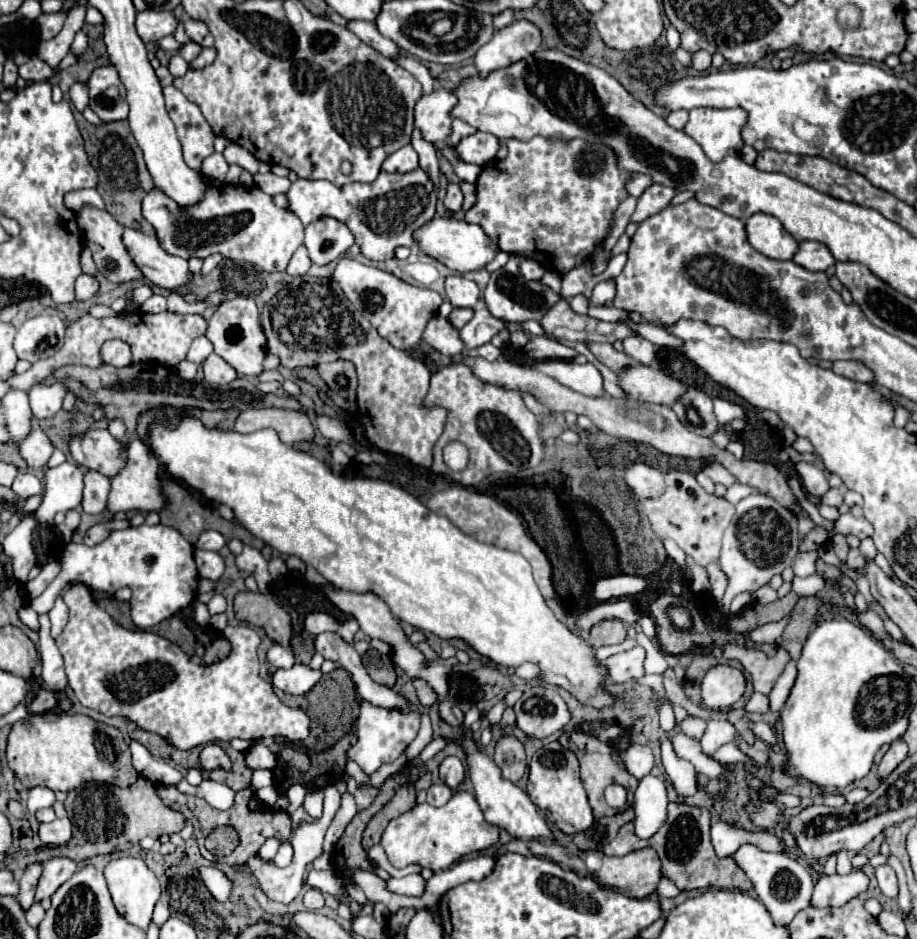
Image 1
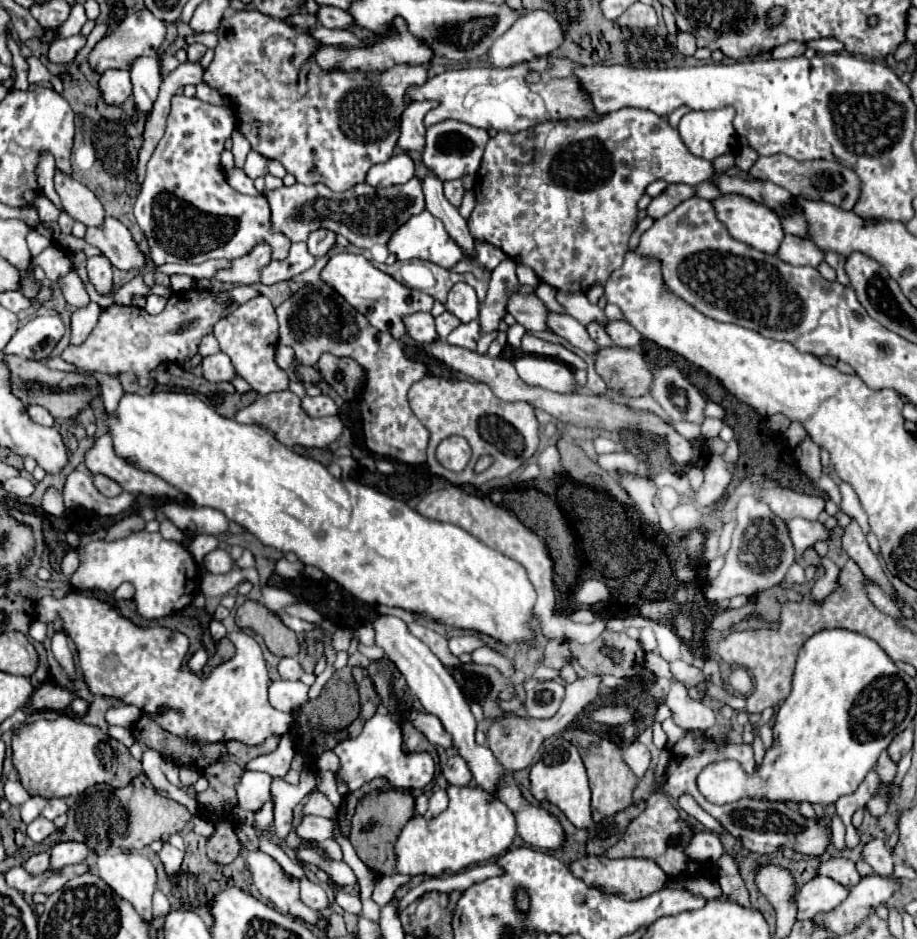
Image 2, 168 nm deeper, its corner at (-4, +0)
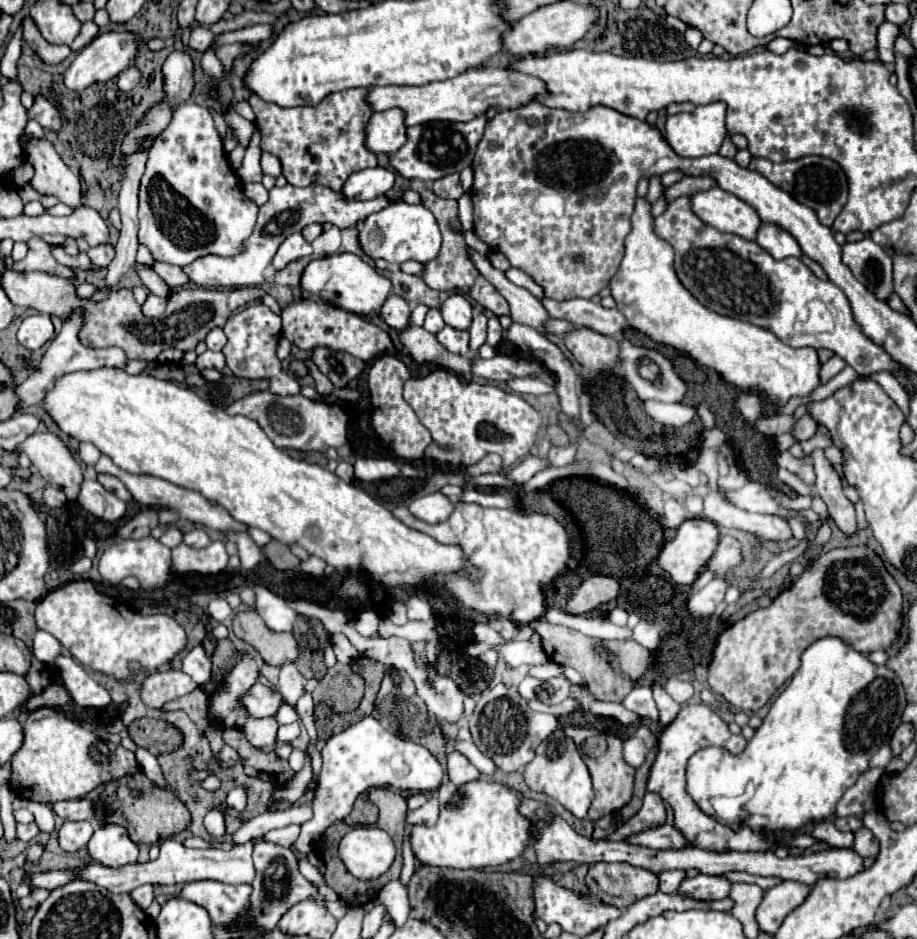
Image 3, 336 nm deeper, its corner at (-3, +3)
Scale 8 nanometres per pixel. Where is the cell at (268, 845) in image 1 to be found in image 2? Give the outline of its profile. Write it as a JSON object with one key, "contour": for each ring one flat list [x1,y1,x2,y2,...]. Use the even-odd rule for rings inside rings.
{"contour":[[307,769,301,771,299,785,289,785,285,781,273,781,273,801,275,801,275,837,285,841,287,835,293,831,293,807,311,793,315,787,315,775]]}

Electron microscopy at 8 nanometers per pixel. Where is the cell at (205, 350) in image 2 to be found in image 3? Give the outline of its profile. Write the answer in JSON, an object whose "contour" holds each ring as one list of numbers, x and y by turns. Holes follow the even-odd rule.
{"contour":[[214,328,214,330,208,332,208,336,206,336,206,346,208,346,210,350,222,350,224,344,226,344,226,334,224,334,222,328]]}

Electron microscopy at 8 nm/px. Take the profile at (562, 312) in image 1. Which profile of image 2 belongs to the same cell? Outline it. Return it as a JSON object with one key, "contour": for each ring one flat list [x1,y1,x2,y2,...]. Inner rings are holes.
{"contour":[[519,293,509,295,507,311,527,331,547,331,547,321,543,321,543,317,547,317,547,313,551,311,545,307,545,303,537,295,531,295,531,297,523,297]]}

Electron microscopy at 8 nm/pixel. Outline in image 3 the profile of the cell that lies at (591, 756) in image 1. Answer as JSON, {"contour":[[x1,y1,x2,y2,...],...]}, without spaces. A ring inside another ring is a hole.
{"contour":[[572,728,568,732,576,744,606,744,604,746,604,752,584,752,582,754,582,760,586,762,588,770,590,770,590,776,592,776,592,782,594,782,594,800,592,800,592,806,588,810,588,820,596,822,598,818,606,816,606,814,612,814,614,810,620,810,622,806,626,806,632,798,632,784,634,784,634,768,628,766,622,758,622,740,618,736,612,736,612,734,592,734,588,736,588,732,584,728]]}

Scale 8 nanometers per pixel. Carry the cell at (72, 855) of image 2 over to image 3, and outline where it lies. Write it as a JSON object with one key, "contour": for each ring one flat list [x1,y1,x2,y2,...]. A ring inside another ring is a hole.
{"contour":[[82,820,82,822,64,822,62,828,60,828,58,842,64,850,76,852,76,850,80,850,82,846,88,844,92,832,94,832,94,828,86,820]]}

